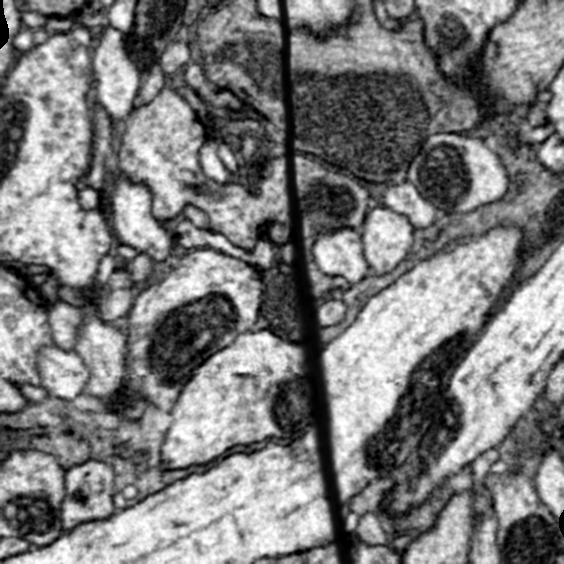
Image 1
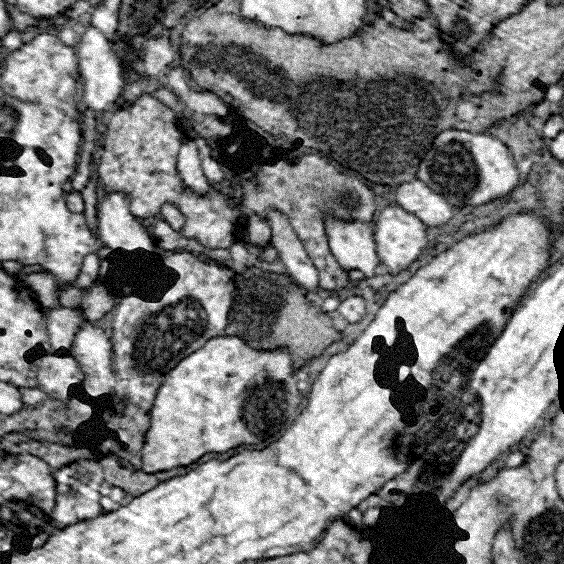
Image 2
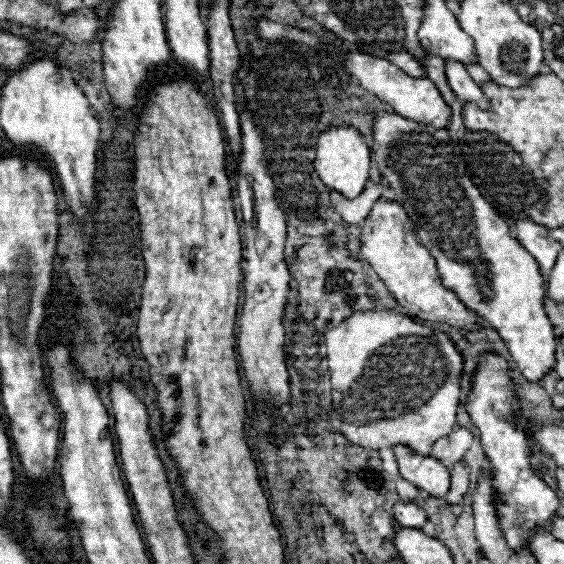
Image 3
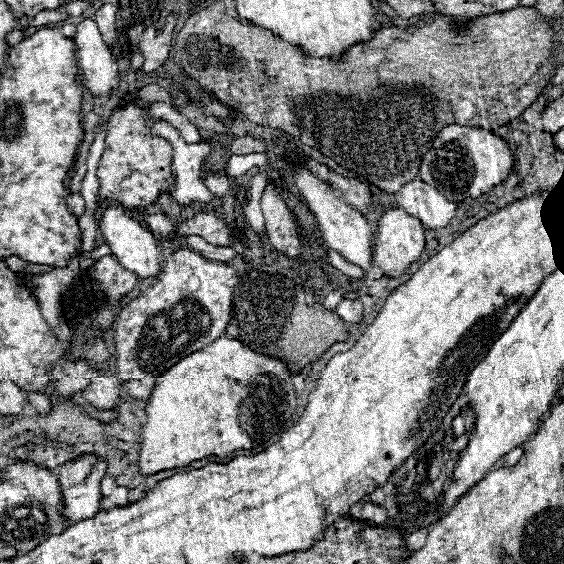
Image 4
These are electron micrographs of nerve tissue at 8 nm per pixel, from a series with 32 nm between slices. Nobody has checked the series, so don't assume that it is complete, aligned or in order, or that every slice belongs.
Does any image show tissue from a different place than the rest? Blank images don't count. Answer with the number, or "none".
3

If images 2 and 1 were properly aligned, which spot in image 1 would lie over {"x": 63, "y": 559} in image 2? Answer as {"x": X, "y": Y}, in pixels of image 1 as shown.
{"x": 74, "y": 557}

